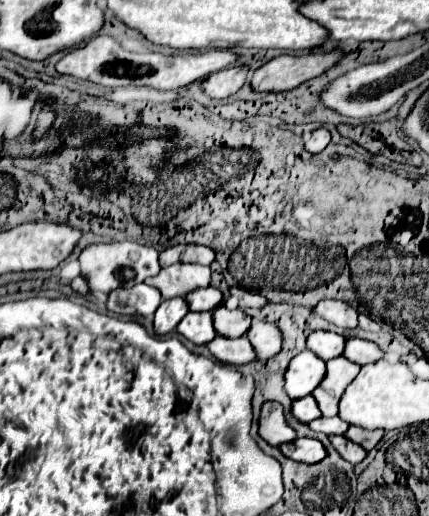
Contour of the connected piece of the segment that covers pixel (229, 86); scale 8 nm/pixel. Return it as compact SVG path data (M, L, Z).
M235 66L221 72L215 72L199 82L199 88L209 98L229 98L247 82L247 66Z

